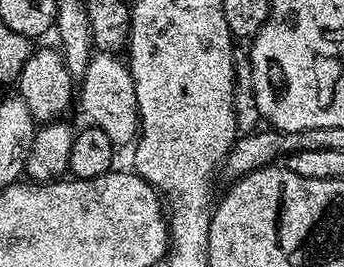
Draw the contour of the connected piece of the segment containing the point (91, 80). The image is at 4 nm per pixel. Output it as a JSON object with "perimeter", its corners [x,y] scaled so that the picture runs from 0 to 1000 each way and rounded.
{"perimeter":[[[279,195],[250,251],[247,273],[235,285],[235,348],[227,345],[235,371],[238,408],[259,427],[256,446],[273,472],[288,476],[326,539],[337,551],[355,543],[378,547],[404,498],[404,412],[398,408],[398,348],[387,333],[387,296],[378,255],[366,232],[326,195]]]}

